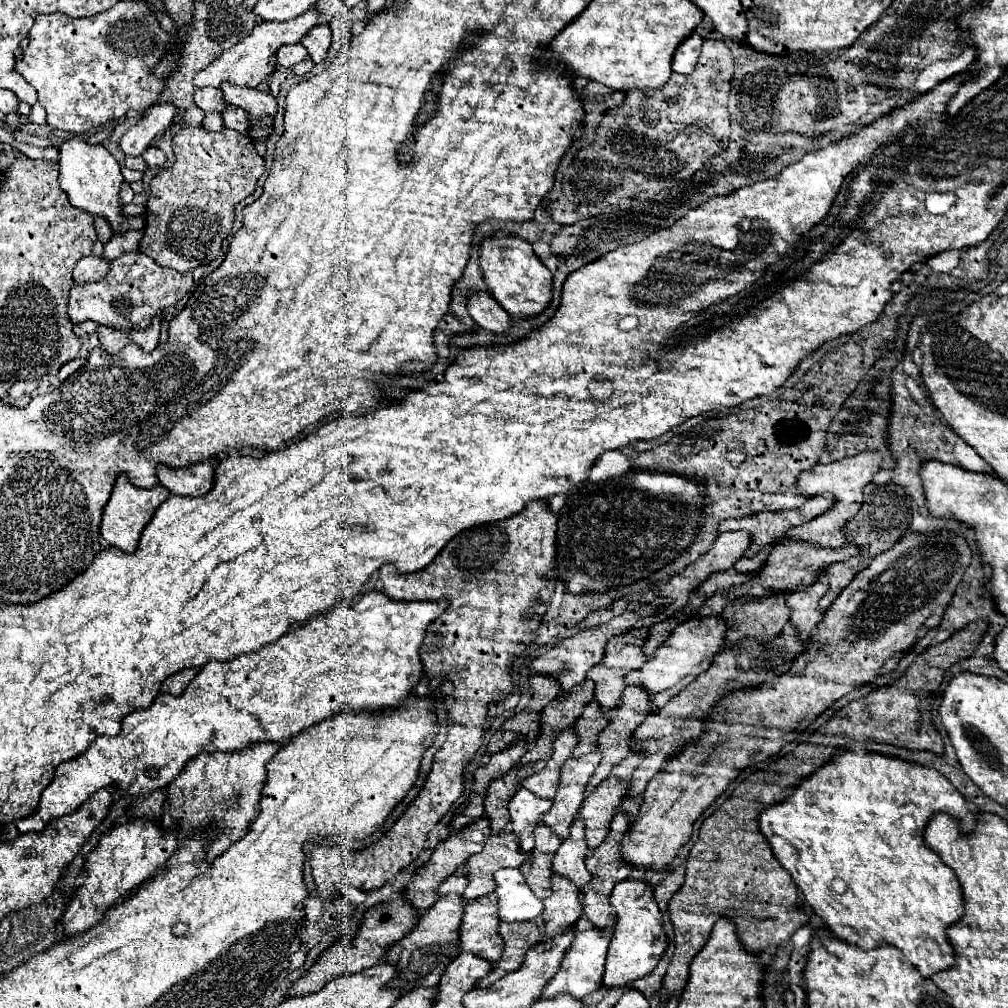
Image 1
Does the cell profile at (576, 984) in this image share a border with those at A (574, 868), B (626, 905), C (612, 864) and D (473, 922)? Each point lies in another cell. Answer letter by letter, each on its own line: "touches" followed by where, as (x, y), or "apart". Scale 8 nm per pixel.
A: apart
B: touches (606, 956)
C: touches (595, 924)
D: apart

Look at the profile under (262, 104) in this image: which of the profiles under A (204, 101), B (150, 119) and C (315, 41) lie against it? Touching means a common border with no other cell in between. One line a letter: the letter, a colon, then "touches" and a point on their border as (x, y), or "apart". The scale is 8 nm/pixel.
A: touches (224, 96)
B: apart
C: apart

